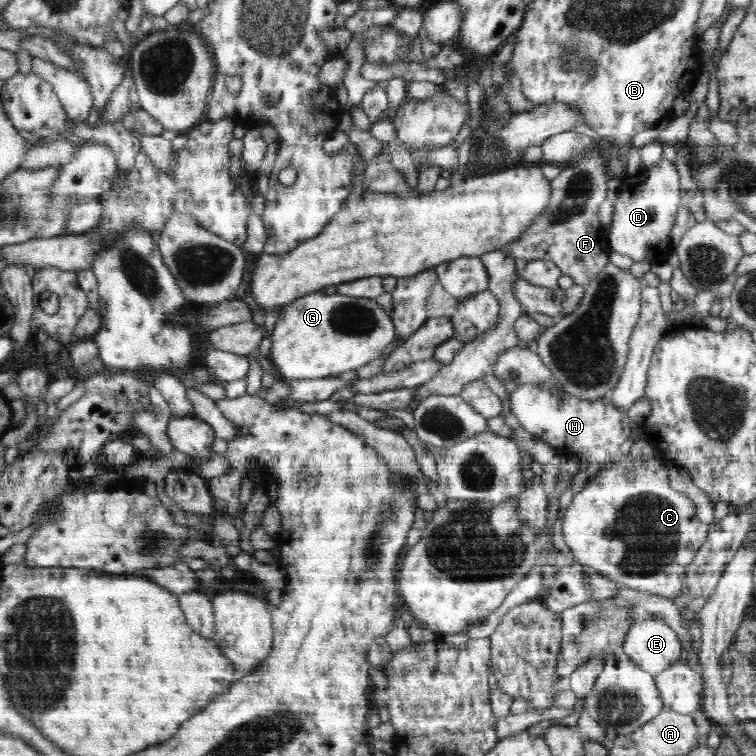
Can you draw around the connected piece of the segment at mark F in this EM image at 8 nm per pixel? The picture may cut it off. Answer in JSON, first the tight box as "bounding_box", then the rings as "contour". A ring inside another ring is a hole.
{"bounding_box":[502,149,610,287],"contour":[[[595,149],[561,166],[559,175],[550,181],[552,196],[544,215],[541,215],[522,236],[502,251],[510,257],[553,262],[561,268],[562,274],[571,276],[576,286],[587,287],[596,280],[597,274],[609,263],[610,246],[606,241],[607,232],[600,225],[600,204],[607,199],[608,181],[606,162]]]}

